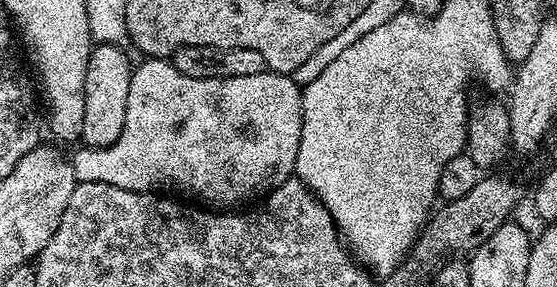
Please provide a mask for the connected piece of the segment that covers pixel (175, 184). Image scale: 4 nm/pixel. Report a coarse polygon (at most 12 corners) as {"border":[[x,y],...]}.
{"border":[[135,65],[79,183],[232,210],[293,179],[291,75]]}

